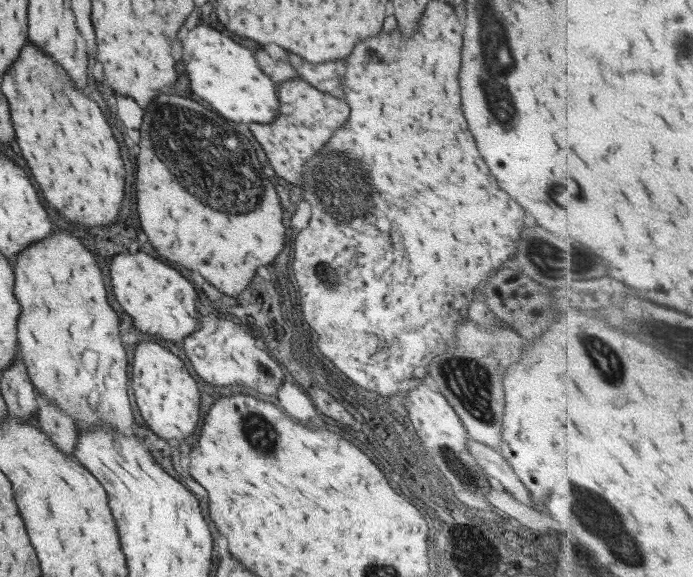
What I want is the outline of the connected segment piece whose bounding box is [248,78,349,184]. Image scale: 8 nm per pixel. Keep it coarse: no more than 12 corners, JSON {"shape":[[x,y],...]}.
{"shape":[[276,84],[280,114],[248,128],[274,172],[300,172],[348,120],[342,96]]}

